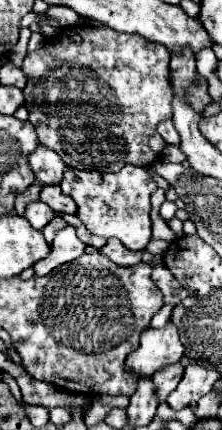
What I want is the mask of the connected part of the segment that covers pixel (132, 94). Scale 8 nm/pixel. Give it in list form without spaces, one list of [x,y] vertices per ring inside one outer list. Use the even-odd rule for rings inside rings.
[[[76,24],[58,28],[56,34],[48,38],[40,50],[28,54],[22,64],[22,70],[28,76],[24,106],[30,112],[30,122],[36,128],[40,144],[52,148],[68,168],[86,172],[118,172],[126,164],[146,168],[158,160],[166,146],[156,132],[158,122],[172,118],[174,92],[168,62],[168,48],[152,44],[150,40],[144,40],[144,36],[120,34],[108,26]],[[88,86],[94,86],[94,90],[88,92]]]

